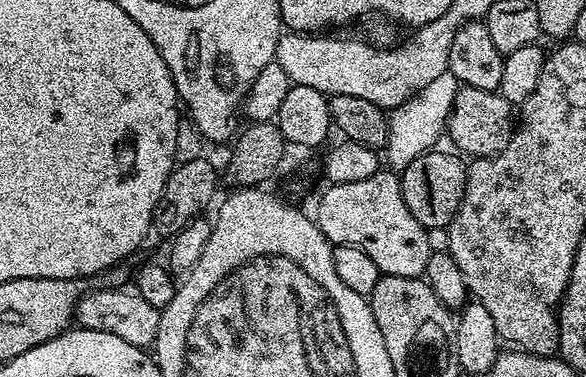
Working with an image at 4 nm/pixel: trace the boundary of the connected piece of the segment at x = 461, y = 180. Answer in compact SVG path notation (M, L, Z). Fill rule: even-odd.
M433 150L421 154L416 160L412 160L411 164L403 167L399 175L401 195L404 196L408 210L427 230L449 227L451 220L459 211L463 202L464 188L467 187L468 168L465 161L455 153L452 155L440 151Z

